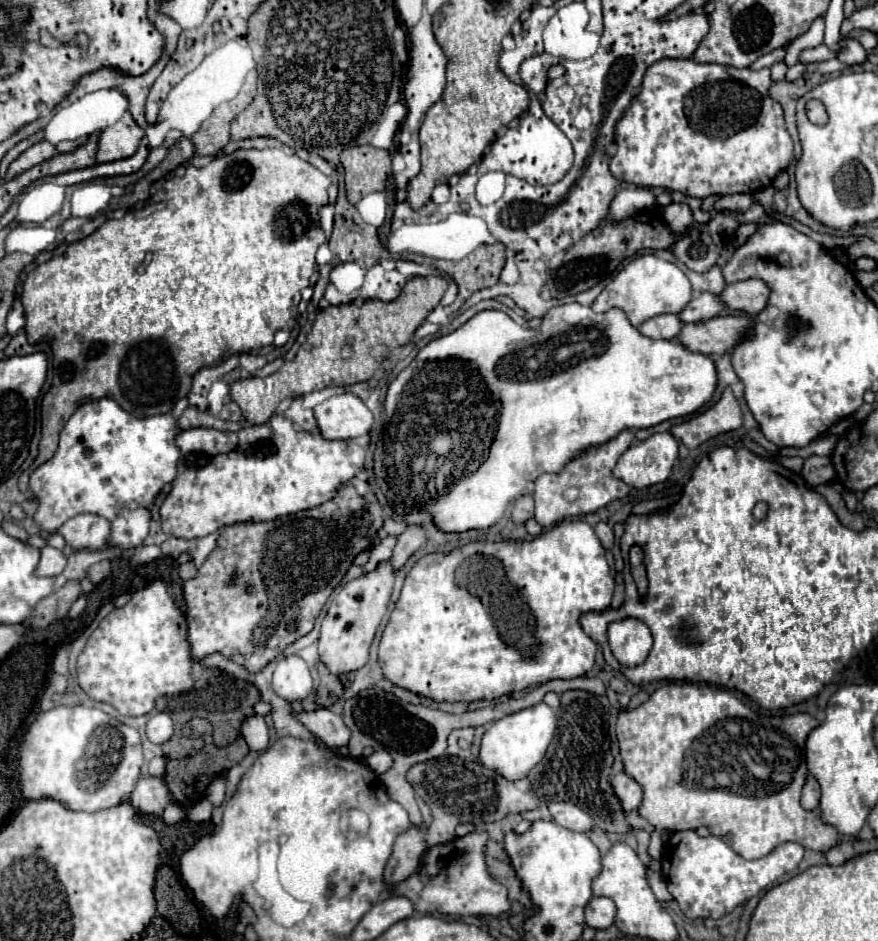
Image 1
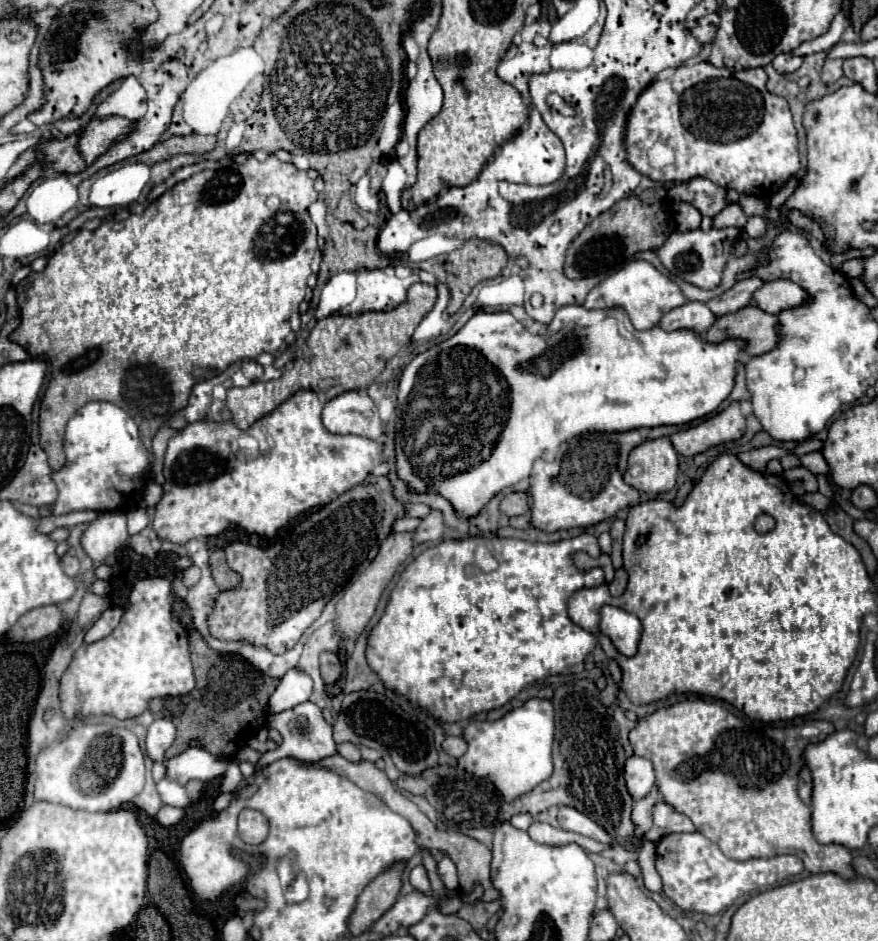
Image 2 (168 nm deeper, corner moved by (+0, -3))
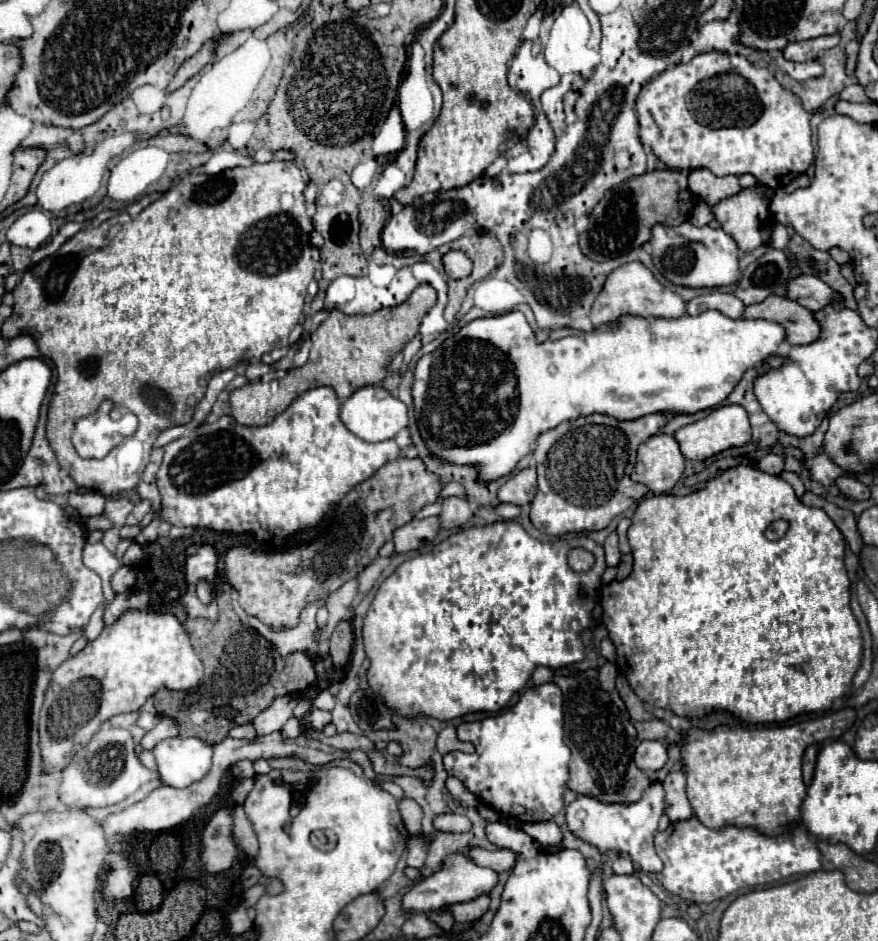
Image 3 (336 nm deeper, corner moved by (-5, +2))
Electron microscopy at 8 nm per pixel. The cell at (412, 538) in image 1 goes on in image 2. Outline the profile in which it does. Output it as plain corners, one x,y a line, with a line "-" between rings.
432,510
422,522
420,526
416,528
414,532
414,540
420,544
420,542
426,542
426,540
440,540
444,536
444,530
446,530
446,524
444,524
444,516
440,510

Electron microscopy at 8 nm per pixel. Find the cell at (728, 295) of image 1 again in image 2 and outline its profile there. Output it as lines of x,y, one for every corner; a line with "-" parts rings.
774,280
756,290
754,300
758,306
762,306
762,310
770,314
780,314
784,310
804,306
806,302
810,302
810,294
792,280

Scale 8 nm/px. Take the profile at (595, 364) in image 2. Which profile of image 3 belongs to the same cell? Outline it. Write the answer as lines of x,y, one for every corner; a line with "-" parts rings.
509,311
503,315
495,315
495,317
481,317
481,319
473,319
457,335
447,339
447,347
441,345
437,351
427,353
417,361
415,373
413,373
413,387
411,387
415,419
419,425
421,439
425,441
425,445
429,447
433,457
437,457
445,463
451,463
451,465
459,465
459,467
471,465
477,471
477,483
485,485
489,481
509,475
517,467
517,463
531,453
531,443
541,433
555,429
563,421
571,421
581,415
587,417
591,413
603,413
603,415
615,417
619,421
631,421
631,419
639,419
639,417
645,417
651,413
691,415
691,413
699,413
705,409
713,409
727,399
727,395
735,389
735,385
741,381
743,373
749,367
757,367
767,357
775,355
777,347
783,339
785,339
785,329
779,323
765,321
765,319
755,319
755,321
753,319
729,319
729,317
721,315
719,311
705,311
697,317
679,317
679,319
655,319
655,317
643,319
643,317
635,317
635,315
623,315
623,323
619,323
617,327
611,327
605,331
593,331
587,335
569,335
569,337
555,339
555,341
547,339
543,343
539,343
535,339
535,333
529,327
529,323
521,311

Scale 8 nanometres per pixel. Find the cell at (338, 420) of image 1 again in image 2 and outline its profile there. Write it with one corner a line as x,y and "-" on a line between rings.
360,390
344,392
326,402
322,422
332,434
356,434
376,440
384,432
374,400

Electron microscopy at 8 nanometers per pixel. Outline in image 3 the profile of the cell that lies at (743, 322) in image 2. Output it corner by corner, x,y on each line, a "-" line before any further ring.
771,295
761,303
747,305
743,319
767,319
785,327
785,341
791,345
807,345
819,337
819,325
813,313
799,303

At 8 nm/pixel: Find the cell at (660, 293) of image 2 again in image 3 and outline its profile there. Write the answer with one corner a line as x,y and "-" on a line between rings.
631,261
631,263
617,267
615,271
611,271
607,275
607,281
605,281
601,293
593,303
591,323
593,323
593,327
599,327
609,321
615,321
623,313
631,313
631,315
639,315
639,317
673,319
673,317
681,317
685,313
685,301
681,299
681,295
677,295
669,287
661,285
655,279
655,275
641,261

